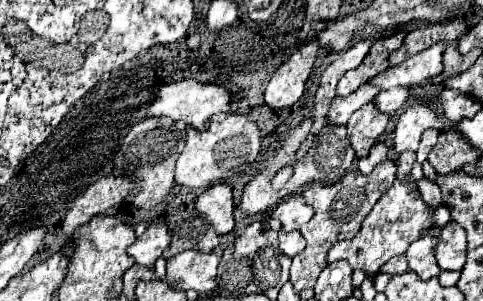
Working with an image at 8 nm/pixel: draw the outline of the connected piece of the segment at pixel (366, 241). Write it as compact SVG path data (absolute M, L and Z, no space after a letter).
M410 176L406 180L396 180L390 192L386 192L386 196L382 196L382 200L374 206L374 210L370 210L370 216L366 216L358 236L354 236L354 240L334 244L328 262L346 260L354 270L362 268L368 272L370 278L374 278L382 264L386 264L394 256L406 254L408 246L414 240L422 238L424 230L434 228L432 224L434 210L430 208L430 204L426 204L420 198L418 192L408 192L408 184L410 184Z

